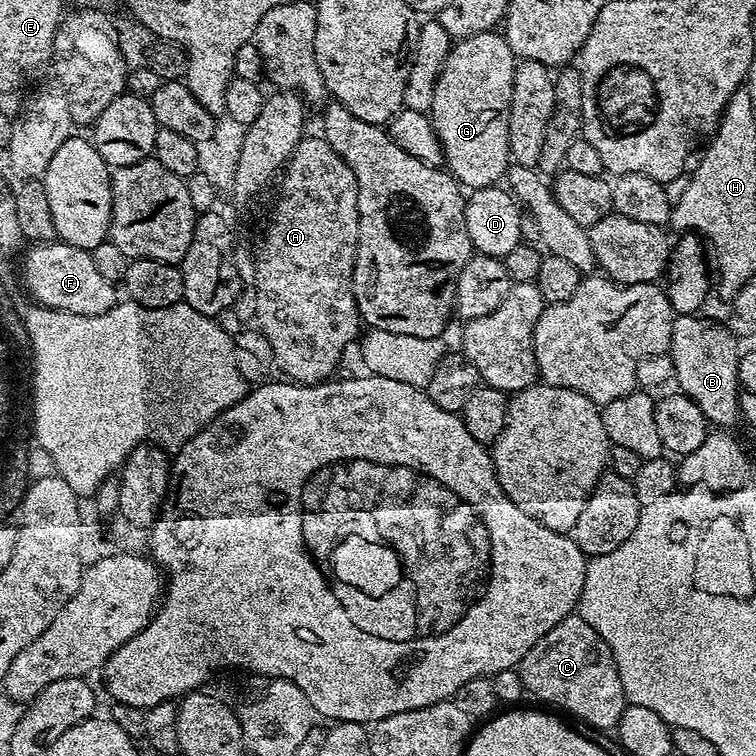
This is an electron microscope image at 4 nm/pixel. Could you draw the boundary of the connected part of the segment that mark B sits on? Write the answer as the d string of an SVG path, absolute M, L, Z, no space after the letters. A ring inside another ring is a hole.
M698 314L675 315L671 328L671 346L668 354L679 391L698 403L711 425L734 428L739 424L740 387L737 362L740 357L735 336L724 326Z

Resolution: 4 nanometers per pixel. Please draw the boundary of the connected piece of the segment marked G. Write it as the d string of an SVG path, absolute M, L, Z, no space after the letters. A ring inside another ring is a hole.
M495 31L457 39L448 49L448 56L434 86L430 115L444 151L444 164L456 183L468 190L491 188L505 179L510 167L508 154L508 115L512 105L514 70L518 57L512 53L503 35Z

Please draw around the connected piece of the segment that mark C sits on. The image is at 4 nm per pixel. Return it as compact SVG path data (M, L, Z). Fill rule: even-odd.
M579 614L562 618L562 622L554 626L554 630L546 630L546 634L542 634L542 638L538 638L534 646L530 646L530 650L518 665L518 671L524 683L524 691L529 697L537 696L544 703L541 705L551 706L553 709L561 708L556 710L561 713L569 712L570 715L585 720L592 730L615 729L616 723L622 718L626 701L622 690L622 678L618 678L614 654L610 654L610 646L606 646L598 630L594 630L594 626L590 626Z

